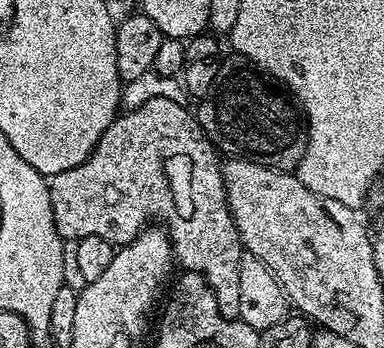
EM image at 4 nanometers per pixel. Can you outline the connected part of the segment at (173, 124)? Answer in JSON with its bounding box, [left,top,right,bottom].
[48,95,246,319]

